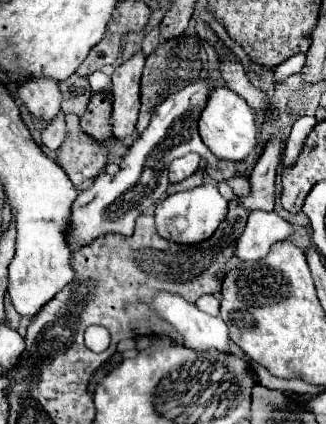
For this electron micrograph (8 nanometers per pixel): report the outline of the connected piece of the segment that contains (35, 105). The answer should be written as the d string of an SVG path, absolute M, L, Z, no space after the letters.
M49 77L25 79L17 85L17 97L27 105L27 109L39 117L49 121L61 109L61 93L55 81Z

